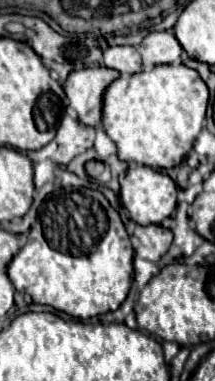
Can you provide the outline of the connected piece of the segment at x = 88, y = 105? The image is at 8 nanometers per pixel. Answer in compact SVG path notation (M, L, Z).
M89 67L69 73L63 89L81 123L93 125L91 121L103 119L103 93L117 77L119 71L107 67Z

